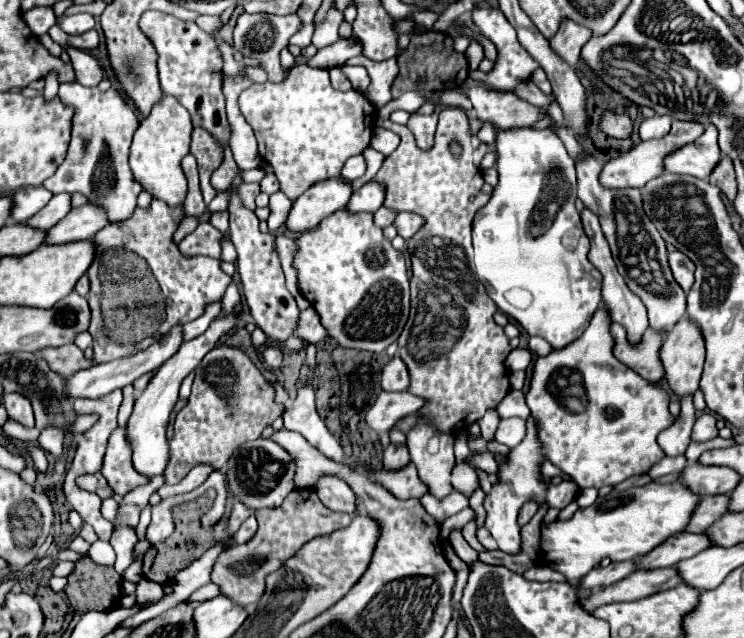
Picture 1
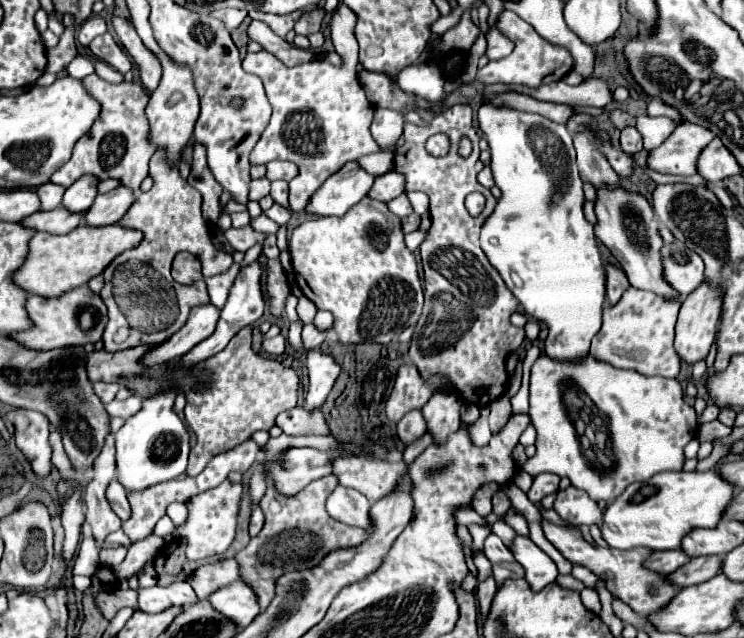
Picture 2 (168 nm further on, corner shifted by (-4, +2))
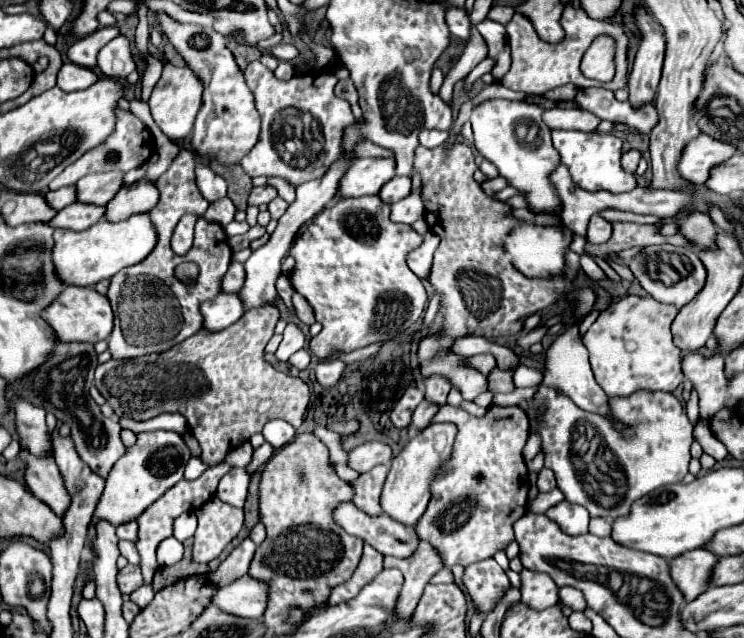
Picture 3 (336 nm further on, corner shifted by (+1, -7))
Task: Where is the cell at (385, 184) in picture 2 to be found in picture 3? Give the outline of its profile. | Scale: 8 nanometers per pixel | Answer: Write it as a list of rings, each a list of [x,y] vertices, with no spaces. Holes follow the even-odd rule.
[[[394,177],[380,189],[380,197],[386,203],[396,203],[396,201],[408,197],[410,191],[412,191],[412,181],[408,177]]]

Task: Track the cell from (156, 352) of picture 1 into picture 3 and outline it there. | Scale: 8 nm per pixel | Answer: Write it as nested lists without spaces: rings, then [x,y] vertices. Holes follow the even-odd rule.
[[[218,293],[214,299],[204,301],[200,311],[204,315],[204,329],[218,331],[230,327],[244,315],[244,303],[238,293]]]

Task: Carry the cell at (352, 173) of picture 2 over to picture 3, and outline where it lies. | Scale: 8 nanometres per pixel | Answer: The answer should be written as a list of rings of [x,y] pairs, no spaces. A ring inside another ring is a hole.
[[[392,157],[356,159],[340,181],[340,195],[342,197],[374,195],[394,175],[396,175],[396,161]]]

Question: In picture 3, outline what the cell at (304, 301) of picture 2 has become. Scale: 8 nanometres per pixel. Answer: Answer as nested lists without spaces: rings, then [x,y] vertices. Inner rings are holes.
[[[288,323],[284,329],[284,339],[282,339],[280,347],[276,349],[276,359],[288,361],[294,355],[294,351],[300,351],[302,347],[306,347],[306,337],[304,337],[302,329],[294,323]]]

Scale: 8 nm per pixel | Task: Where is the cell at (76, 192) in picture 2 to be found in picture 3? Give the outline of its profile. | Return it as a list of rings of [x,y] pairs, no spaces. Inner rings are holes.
[[[108,171],[108,173],[96,173],[86,175],[76,183],[78,187],[78,201],[82,203],[108,203],[114,199],[114,195],[124,185],[124,173],[122,171]]]

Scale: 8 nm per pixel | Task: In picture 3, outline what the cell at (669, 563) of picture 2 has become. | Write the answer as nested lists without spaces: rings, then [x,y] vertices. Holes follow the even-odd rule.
[[[708,549],[688,551],[670,563],[670,575],[676,587],[682,591],[686,603],[696,599],[710,587],[712,569],[720,557]]]

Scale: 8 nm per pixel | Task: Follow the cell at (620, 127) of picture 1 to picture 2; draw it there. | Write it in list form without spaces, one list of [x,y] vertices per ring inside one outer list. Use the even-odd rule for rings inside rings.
[[[627,126],[621,130],[619,142],[621,142],[621,150],[627,154],[635,154],[635,152],[643,150],[643,138],[637,132],[637,128],[633,128],[633,126]]]

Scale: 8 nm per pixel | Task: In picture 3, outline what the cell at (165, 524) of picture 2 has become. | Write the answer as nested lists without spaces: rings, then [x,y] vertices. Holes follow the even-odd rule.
[[[174,537],[164,539],[158,547],[158,565],[176,565],[184,557],[184,545]]]

